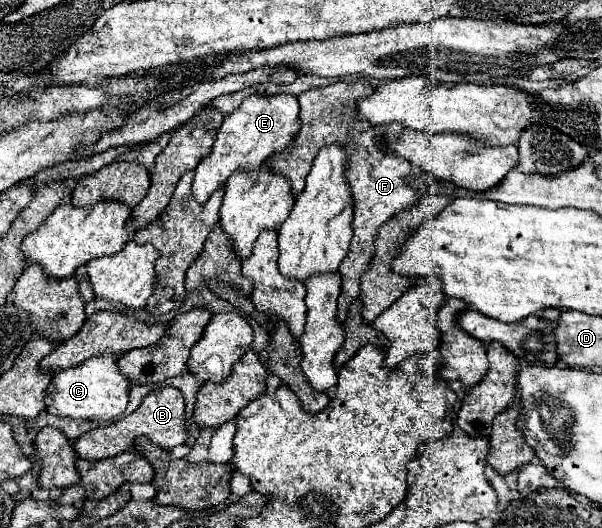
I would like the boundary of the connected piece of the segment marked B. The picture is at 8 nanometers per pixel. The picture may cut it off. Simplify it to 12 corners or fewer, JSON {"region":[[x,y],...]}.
{"region":[[153,389],[137,411],[83,433],[83,459],[129,451],[145,435],[171,451],[187,441],[183,393]]}

